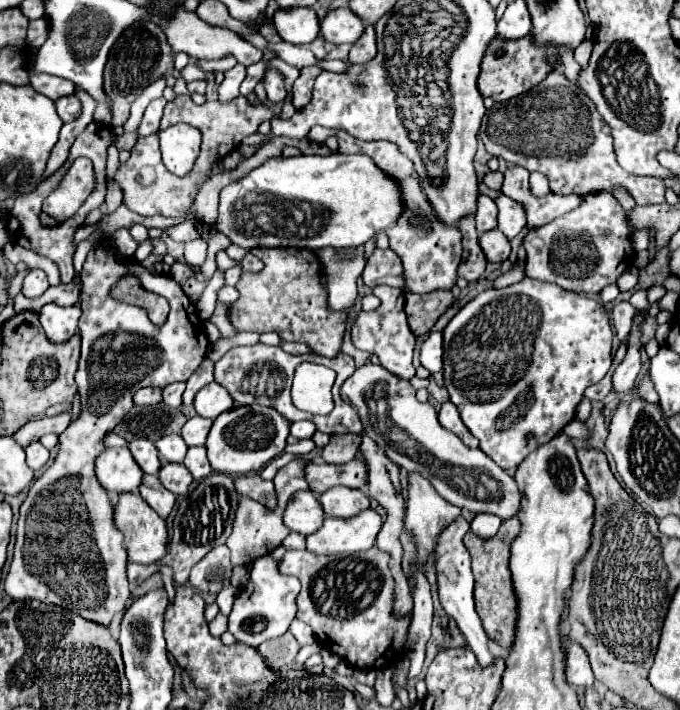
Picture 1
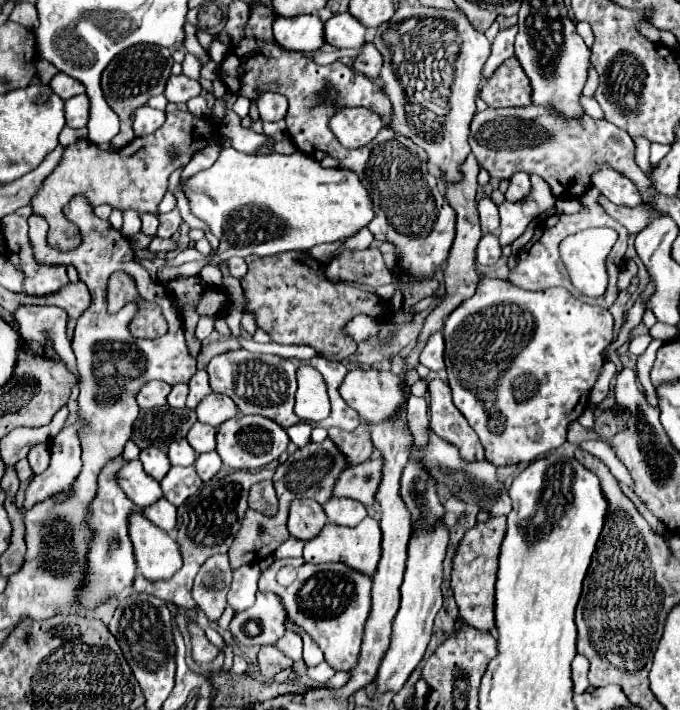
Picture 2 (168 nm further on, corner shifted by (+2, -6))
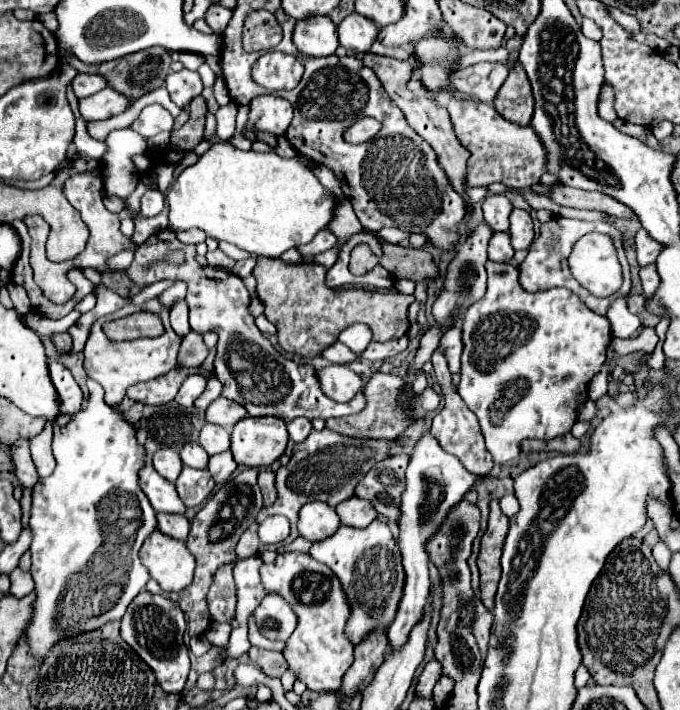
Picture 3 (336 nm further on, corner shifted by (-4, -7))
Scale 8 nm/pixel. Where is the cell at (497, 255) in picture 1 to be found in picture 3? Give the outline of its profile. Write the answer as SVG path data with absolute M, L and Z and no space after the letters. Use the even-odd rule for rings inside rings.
M494 233L488 243L488 259L498 263L508 263L514 257L514 249L510 245L508 233Z

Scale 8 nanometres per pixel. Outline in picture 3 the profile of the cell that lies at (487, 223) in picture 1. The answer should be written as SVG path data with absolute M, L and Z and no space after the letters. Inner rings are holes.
M488 195L482 203L484 219L492 227L492 231L508 231L508 215L512 211L506 195Z

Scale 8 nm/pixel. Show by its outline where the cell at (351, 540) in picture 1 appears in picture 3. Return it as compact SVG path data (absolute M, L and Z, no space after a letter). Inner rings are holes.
M376 519L364 529L340 525L332 537L314 543L310 555L320 563L326 563L342 581L344 593L352 605L352 615L346 625L346 635L352 643L358 645L368 631L388 627L390 621L394 621L402 597L404 569L400 549L384 521Z

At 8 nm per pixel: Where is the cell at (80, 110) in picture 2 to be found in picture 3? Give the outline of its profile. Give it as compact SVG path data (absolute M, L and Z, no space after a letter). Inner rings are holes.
M110 87L78 101L78 111L86 121L100 121L114 117L126 111L126 107L128 107L128 99Z

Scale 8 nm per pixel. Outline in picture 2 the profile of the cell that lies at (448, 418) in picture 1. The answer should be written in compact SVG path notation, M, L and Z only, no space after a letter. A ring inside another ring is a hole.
M434 378L428 382L430 390L430 430L442 440L448 440L458 448L460 456L468 462L484 460L484 448L470 428L468 420L452 402L452 392L448 382Z

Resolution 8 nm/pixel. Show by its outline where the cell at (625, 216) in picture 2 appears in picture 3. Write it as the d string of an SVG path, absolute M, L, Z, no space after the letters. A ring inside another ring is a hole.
M554 183L552 185L552 195L550 199L556 201L558 205L564 205L564 207L576 207L576 209L596 209L596 211L602 211L602 213L608 213L616 219L632 219L634 213L614 201L612 197L604 195L604 193L598 193L598 191L582 191L582 189L574 189L574 187L566 187L562 183Z

